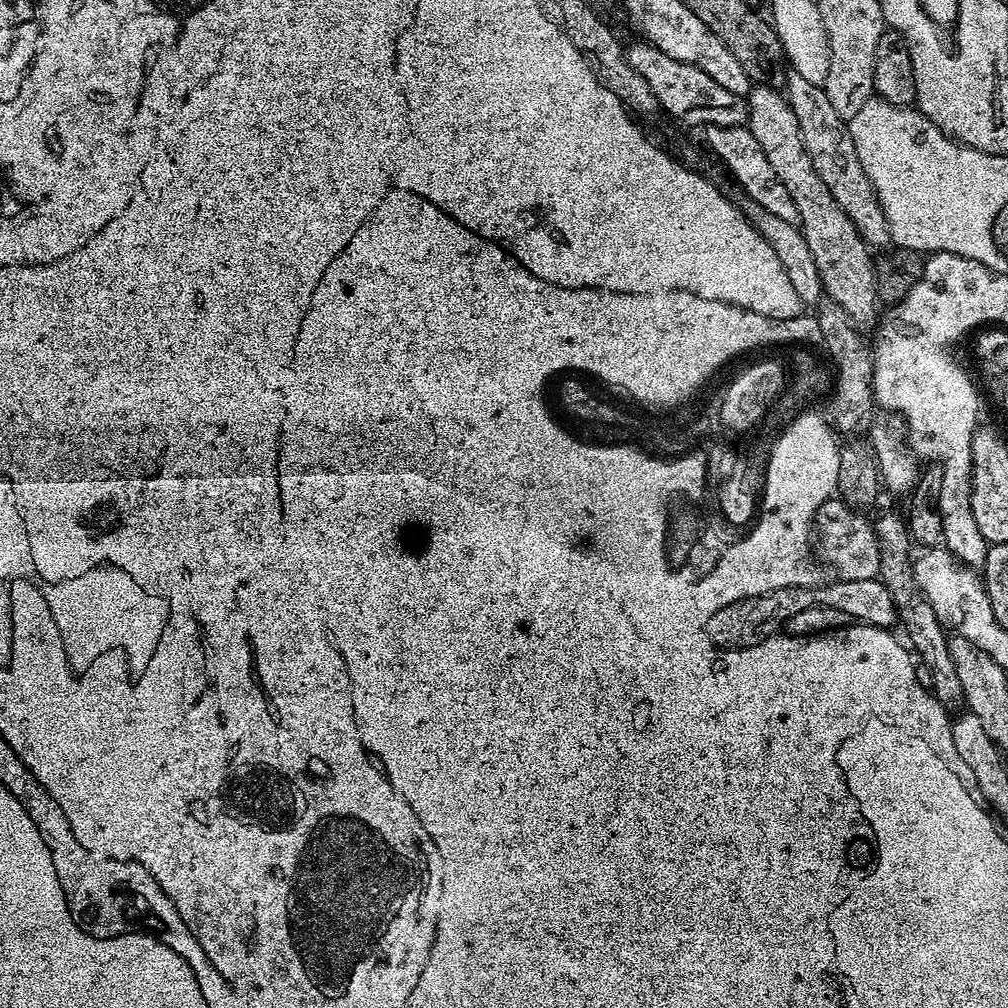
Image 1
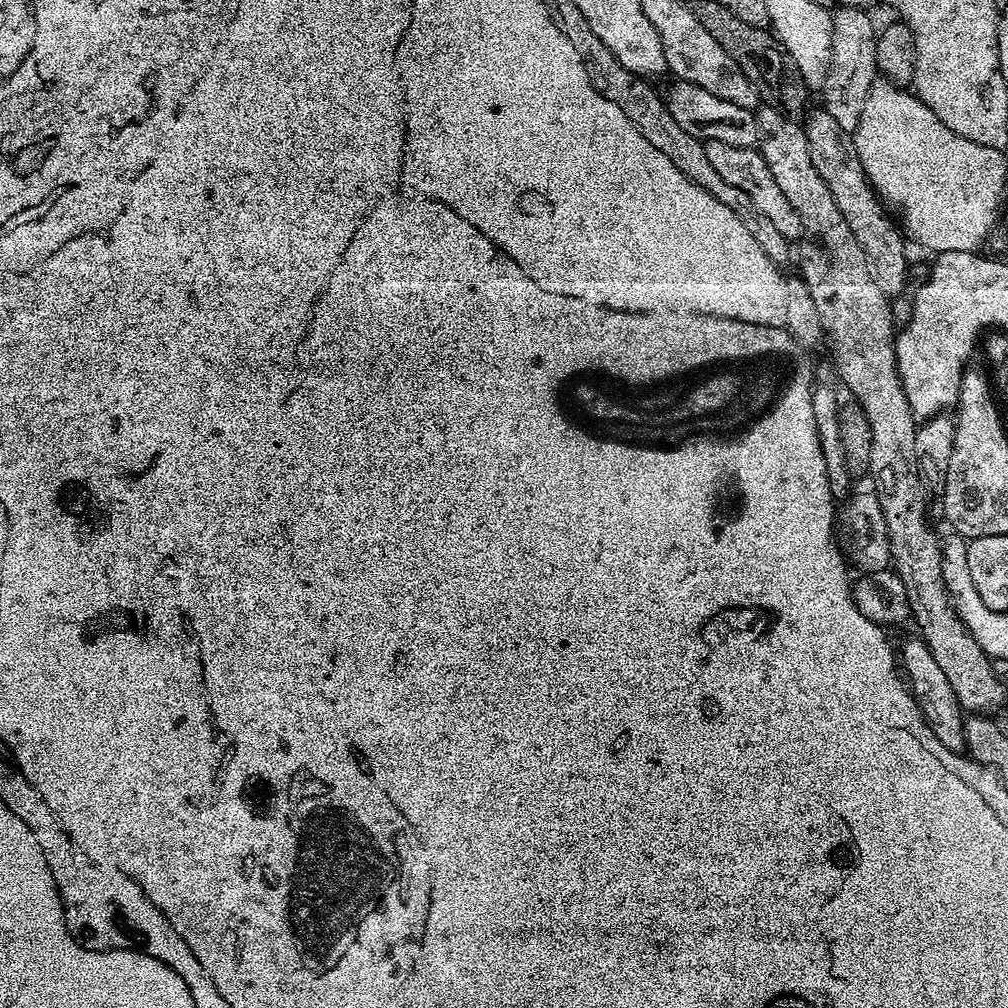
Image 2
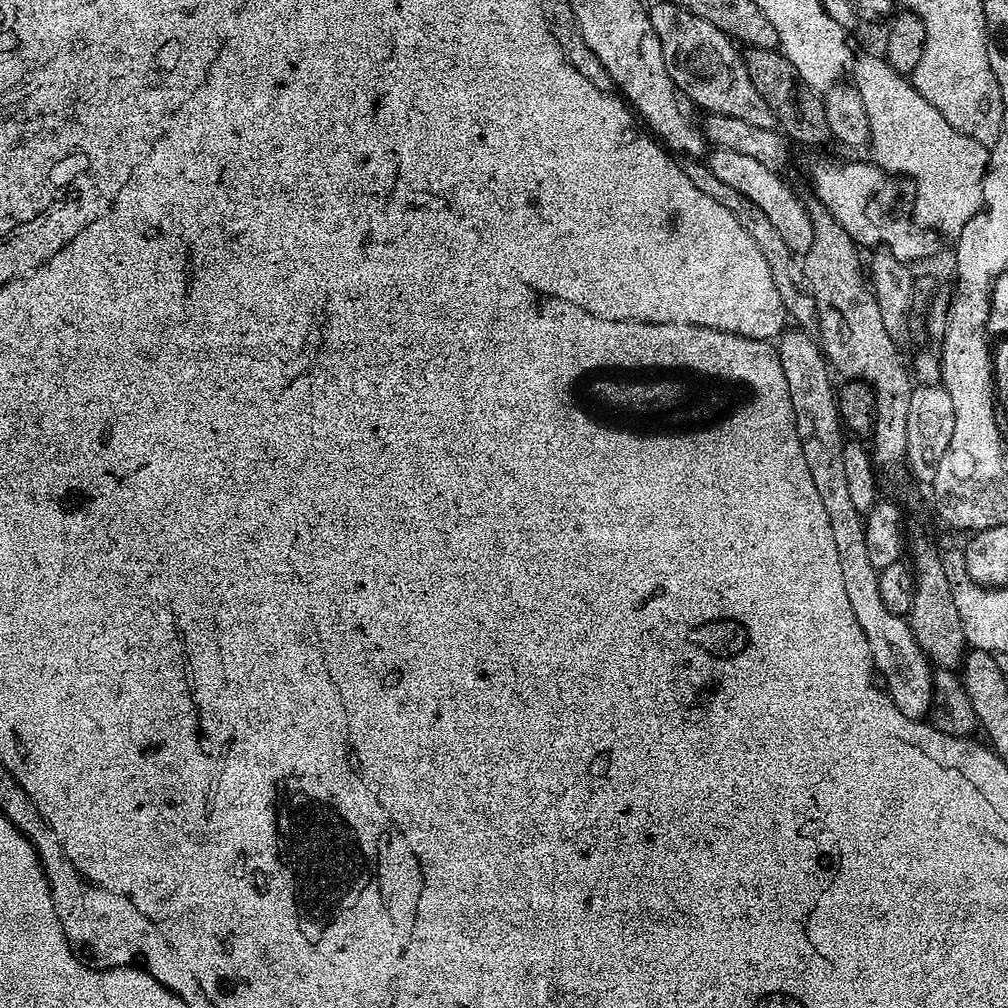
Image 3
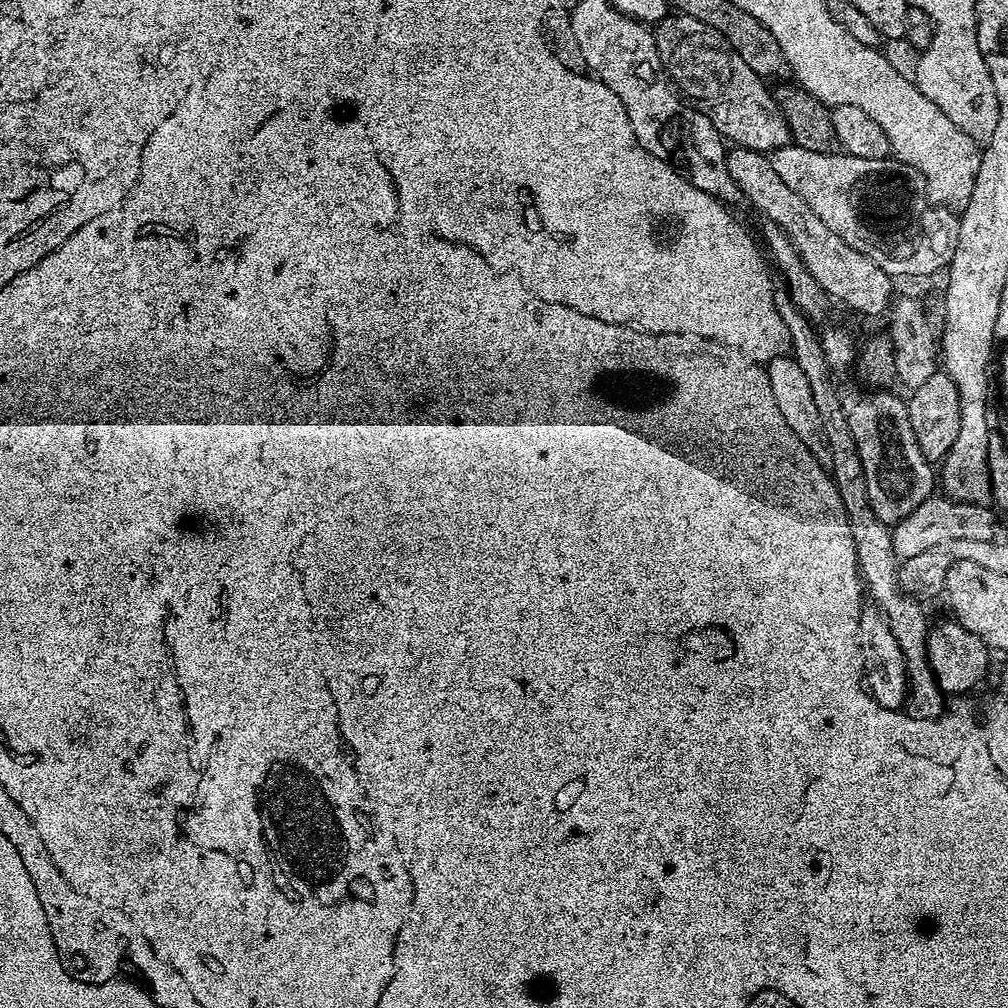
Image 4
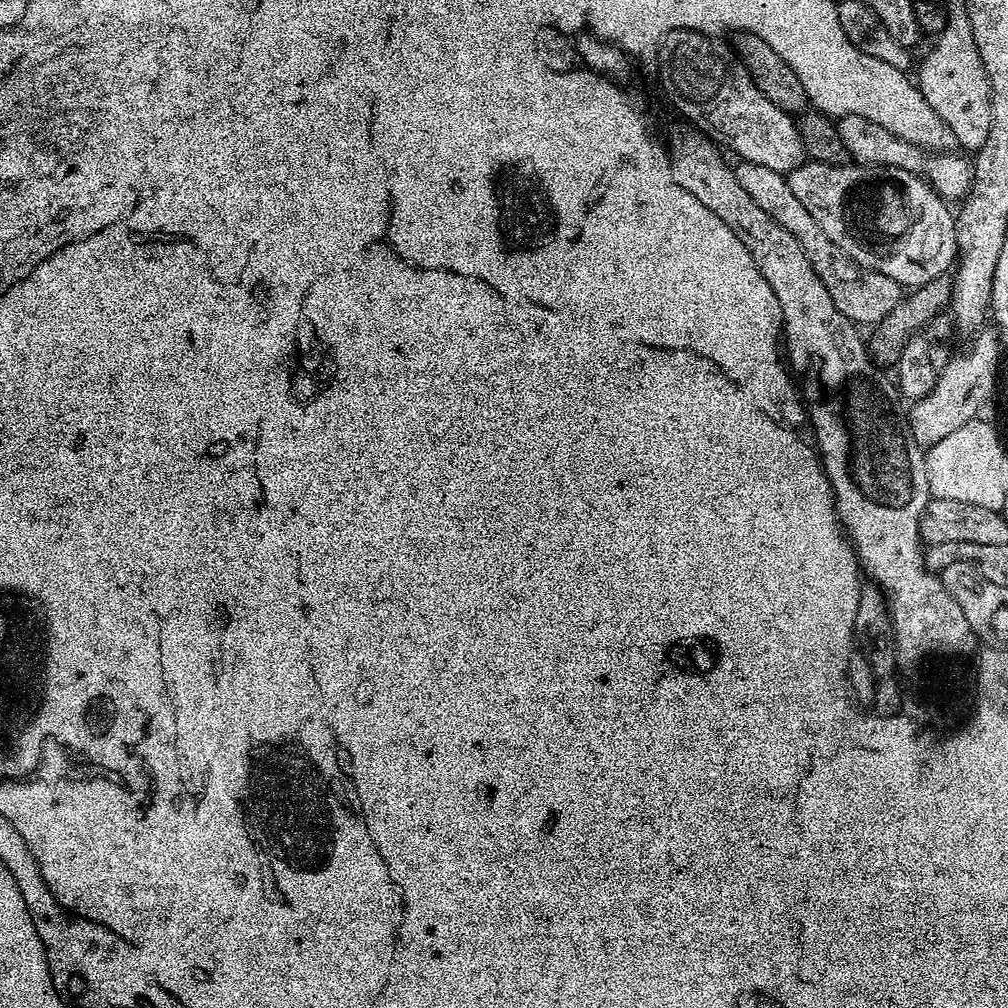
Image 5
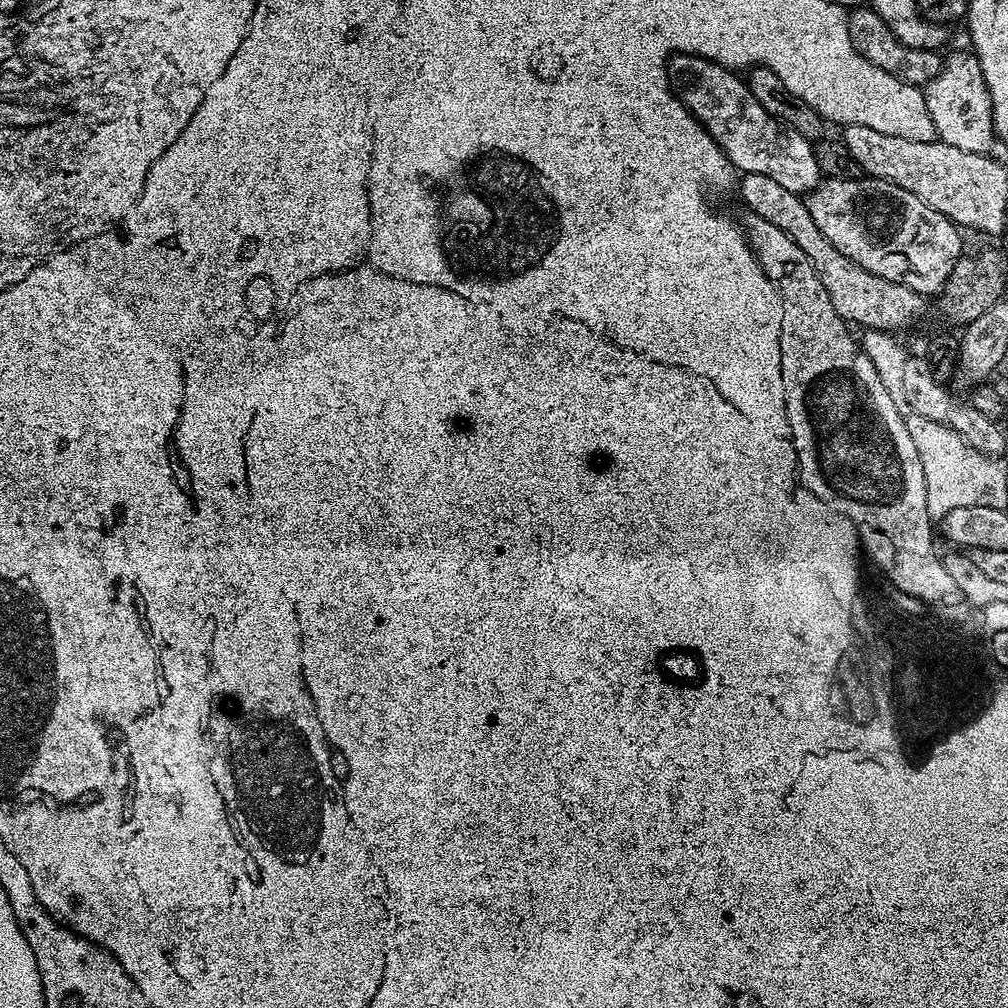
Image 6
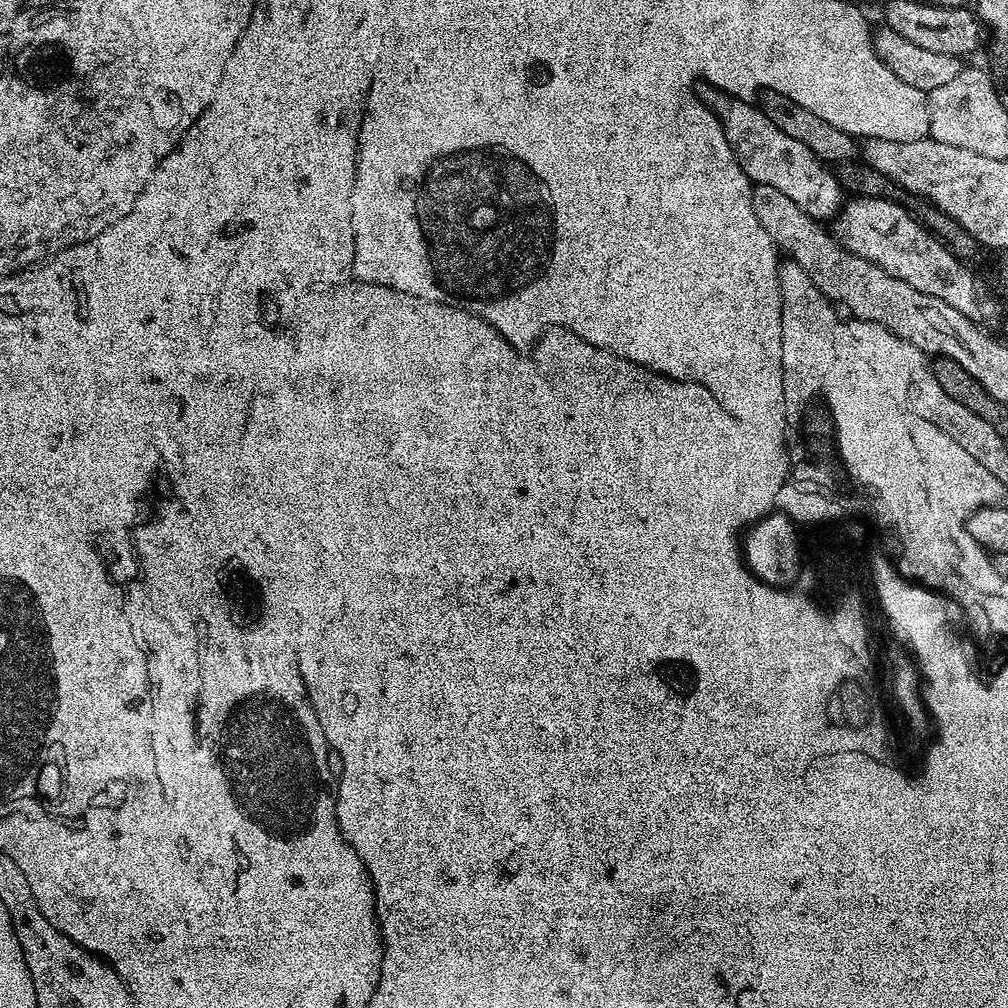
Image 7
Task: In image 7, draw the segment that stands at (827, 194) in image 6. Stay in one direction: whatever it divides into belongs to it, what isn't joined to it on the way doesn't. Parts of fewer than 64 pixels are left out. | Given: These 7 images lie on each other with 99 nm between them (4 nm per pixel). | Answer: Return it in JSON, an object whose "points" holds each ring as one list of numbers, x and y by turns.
{"points":[[853,196,843,205,839,216,835,217,834,235,840,245,850,254,858,254,858,258,866,258,866,262,874,262,886,274,894,278,902,278,906,286,914,286,914,290,922,290,922,294,930,294,930,298,942,298,946,306,954,306,958,314,966,314,970,322,983,326,988,330,996,330,1000,324,1000,304,988,293,983,282,965,266,962,260,954,255,944,243,940,241,929,228,925,228,911,211,907,212,895,199,883,196,882,198,866,198]]}

